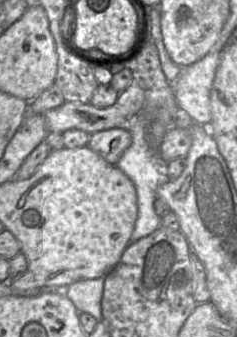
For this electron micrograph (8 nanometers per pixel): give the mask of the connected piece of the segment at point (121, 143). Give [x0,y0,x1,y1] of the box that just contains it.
[88,128,132,165]

